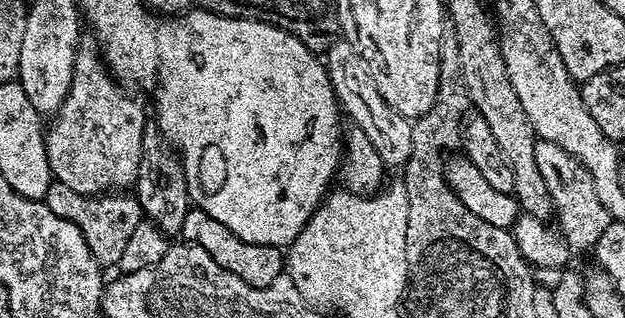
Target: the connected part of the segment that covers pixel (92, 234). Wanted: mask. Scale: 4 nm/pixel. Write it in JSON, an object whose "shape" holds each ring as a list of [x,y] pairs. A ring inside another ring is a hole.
{"shape":[[[56,181],[50,182],[44,200],[47,209],[67,221],[71,221],[83,233],[83,241],[87,241],[87,249],[95,257],[102,269],[117,267],[119,257],[123,257],[123,248],[131,238],[131,229],[143,221],[141,206],[133,193],[98,193],[95,195],[79,195],[76,187],[70,187]]]}

